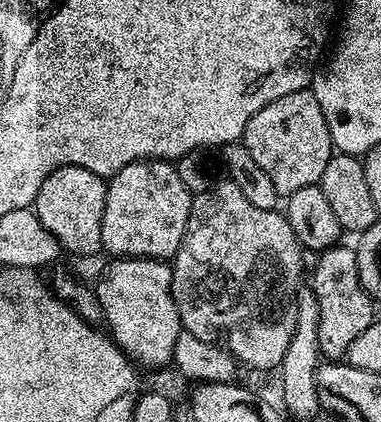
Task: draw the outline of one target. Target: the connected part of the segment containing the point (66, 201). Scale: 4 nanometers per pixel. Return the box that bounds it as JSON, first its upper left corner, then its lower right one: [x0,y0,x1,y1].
[34,165,107,255]

